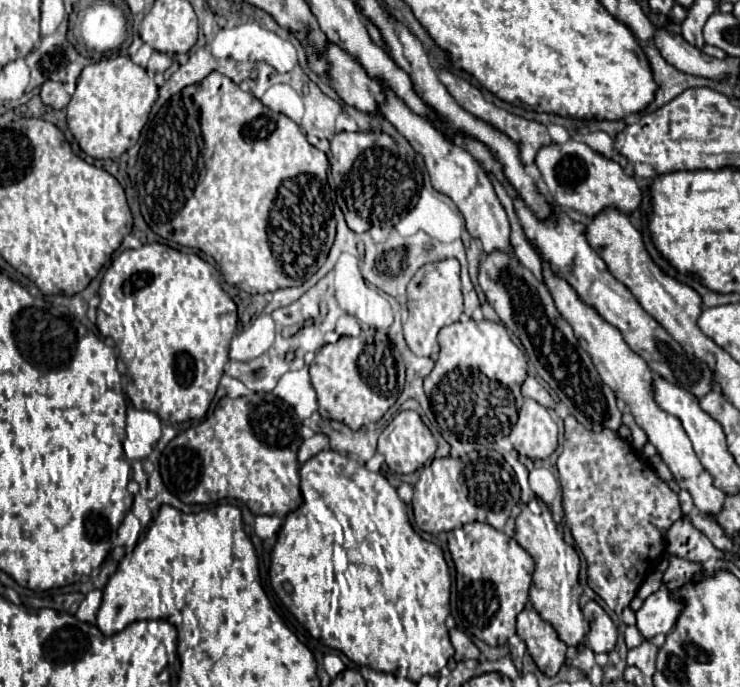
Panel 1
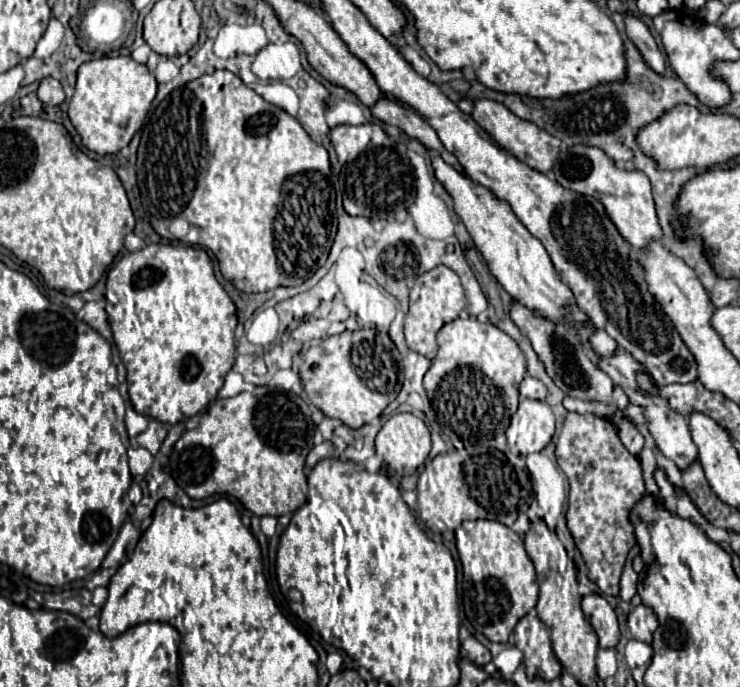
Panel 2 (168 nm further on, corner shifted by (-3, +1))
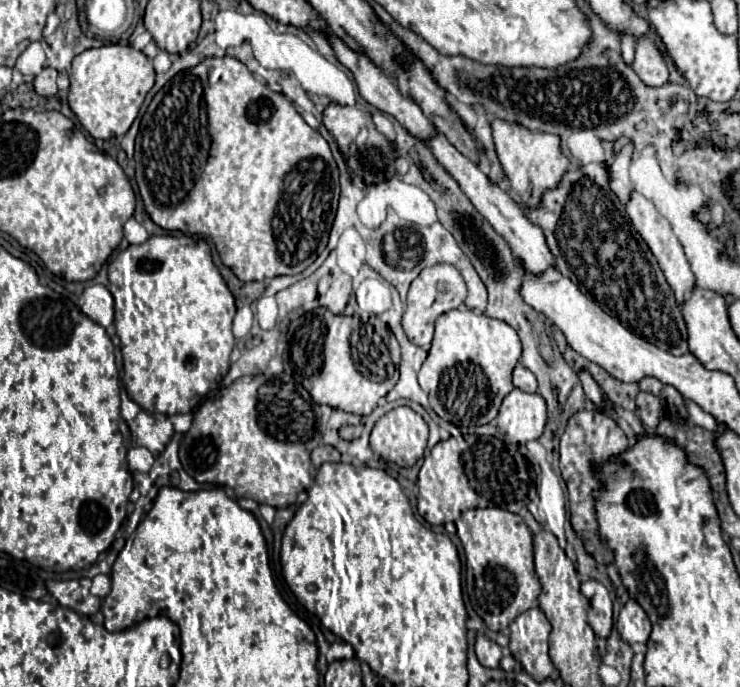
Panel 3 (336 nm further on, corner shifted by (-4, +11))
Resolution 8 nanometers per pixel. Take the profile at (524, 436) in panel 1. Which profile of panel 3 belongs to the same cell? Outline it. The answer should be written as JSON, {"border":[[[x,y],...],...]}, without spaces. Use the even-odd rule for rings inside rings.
{"border":[[[513,388],[497,414],[497,428],[515,444],[537,440],[547,422],[547,406],[539,394]]]}

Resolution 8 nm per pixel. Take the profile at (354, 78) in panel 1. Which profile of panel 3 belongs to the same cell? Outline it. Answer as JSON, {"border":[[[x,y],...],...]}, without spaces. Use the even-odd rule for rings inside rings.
{"border":[[[437,134],[429,140],[429,148],[433,152],[433,156],[439,160],[439,164],[457,180],[459,188],[465,192],[465,196],[473,202],[473,206],[491,222],[491,226],[507,240],[509,248],[513,250],[513,254],[523,262],[525,270],[529,270],[529,274],[535,274],[539,276],[541,272],[545,272],[547,268],[555,266],[555,260],[553,260],[553,254],[549,252],[549,246],[547,246],[547,240],[545,240],[545,234],[543,230],[533,224],[527,216],[525,216],[525,210],[521,208],[521,204],[517,200],[513,200],[507,192],[503,192],[499,186],[493,186],[489,182],[489,178],[485,176],[485,172],[475,166],[469,158],[465,158],[443,134]]]}

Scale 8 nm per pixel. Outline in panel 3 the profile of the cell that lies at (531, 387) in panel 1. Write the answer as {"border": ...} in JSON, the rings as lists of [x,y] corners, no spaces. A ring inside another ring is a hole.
{"border":[[[517,364],[513,370],[513,386],[523,390],[523,392],[537,392],[537,380],[533,376],[533,372],[529,372],[523,364]]]}

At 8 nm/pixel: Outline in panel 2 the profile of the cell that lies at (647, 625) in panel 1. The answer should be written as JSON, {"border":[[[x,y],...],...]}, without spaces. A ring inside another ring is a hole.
{"border":[[[644,604],[636,606],[628,616],[628,628],[630,628],[630,634],[634,640],[650,644],[656,626],[658,626],[658,618],[656,618],[654,610]]]}

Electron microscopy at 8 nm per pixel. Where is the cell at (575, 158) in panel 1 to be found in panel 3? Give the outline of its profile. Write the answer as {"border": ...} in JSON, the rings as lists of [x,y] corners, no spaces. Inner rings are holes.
{"border":[[[637,192],[631,194],[631,200],[629,200],[629,204],[627,204],[627,214],[629,214],[629,218],[631,218],[633,228],[639,232],[639,236],[647,242],[649,250],[651,250],[653,256],[657,258],[659,268],[663,270],[663,274],[665,274],[669,286],[671,286],[673,292],[675,292],[675,300],[677,300],[677,304],[681,306],[681,304],[687,300],[687,296],[691,294],[691,290],[695,288],[695,276],[693,276],[693,272],[691,272],[691,266],[689,266],[687,258],[685,258],[683,246],[681,246],[677,234],[673,232],[673,228],[671,228],[671,224],[667,222],[667,218],[661,216],[659,210],[655,208],[655,204],[649,202],[643,194],[637,194]]]}

